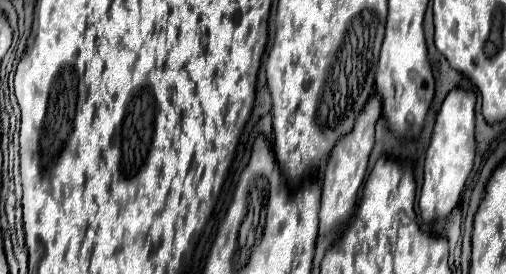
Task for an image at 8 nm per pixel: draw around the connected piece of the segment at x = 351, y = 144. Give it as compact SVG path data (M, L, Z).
M373 96L367 102L361 116L357 118L353 130L345 134L345 138L341 138L337 146L333 148L333 154L325 168L323 198L321 198L321 212L319 212L319 234L329 234L333 228L343 226L347 224L347 220L351 220L355 212L355 204L357 204L357 194L359 194L359 188L367 172L367 162L369 162L371 148L373 148L373 140L375 140L375 124L379 116L381 116L381 100Z

